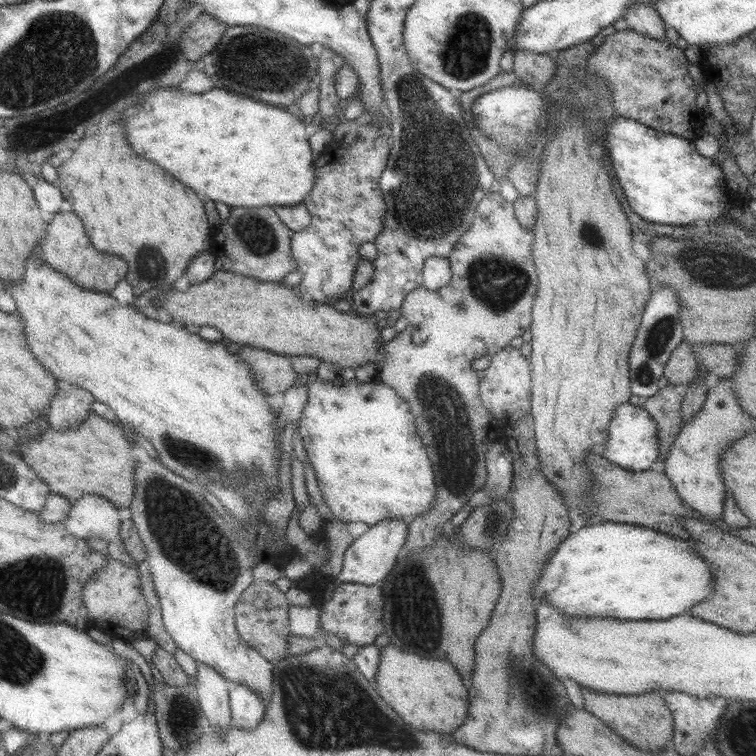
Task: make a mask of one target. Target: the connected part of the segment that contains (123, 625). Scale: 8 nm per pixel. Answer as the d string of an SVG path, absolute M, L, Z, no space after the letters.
M109 558L105 567L85 583L82 600L87 607L90 624L103 631L109 637L117 637L129 642L147 637L147 617L149 608L141 594L137 566L127 567Z

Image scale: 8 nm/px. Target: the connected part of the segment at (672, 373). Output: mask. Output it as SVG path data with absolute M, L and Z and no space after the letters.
M681 341L671 352L663 369L663 376L672 385L684 387L698 377L698 362L691 354L691 345Z

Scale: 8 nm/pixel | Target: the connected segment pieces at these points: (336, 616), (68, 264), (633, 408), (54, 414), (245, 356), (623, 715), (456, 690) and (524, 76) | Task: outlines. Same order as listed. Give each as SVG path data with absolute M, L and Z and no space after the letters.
M355 582L336 584L331 598L321 604L319 621L322 630L337 636L343 644L367 646L383 633L383 595L378 585L366 586Z
M57 212L47 223L46 235L40 240L39 246L43 252L42 260L63 273L71 282L85 290L109 293L115 288L118 280L124 278L127 272L125 260L113 254L98 252L90 245L81 220L74 212Z
M627 402L616 406L608 426L608 439L598 452L607 461L625 470L644 471L651 468L651 464L660 456L656 422L641 405Z
M61 384L46 412L46 422L52 430L75 428L91 412L92 394L72 385Z
M241 345L237 356L249 365L256 386L267 396L284 393L295 380L290 358L256 346Z
M581 689L584 709L602 720L623 740L645 752L655 752L658 748L668 746L672 736L673 719L659 691L646 691L639 695L603 694Z
M388 644L380 648L374 679L376 693L415 730L453 732L467 716L465 686L461 684L455 668L445 660L407 654Z
M517 50L513 57L512 72L521 83L543 88L555 74L555 66L555 59L547 54L533 54L526 50Z

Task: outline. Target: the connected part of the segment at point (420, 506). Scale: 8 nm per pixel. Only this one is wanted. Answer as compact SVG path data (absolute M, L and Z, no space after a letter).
M339 373L331 381L316 378L306 385L306 403L302 408L296 432L302 440L308 462L315 470L324 500L323 510L337 522L364 522L373 525L380 520L410 520L427 512L435 502L436 482L425 445L415 436L414 418L409 406L386 384L342 379Z

